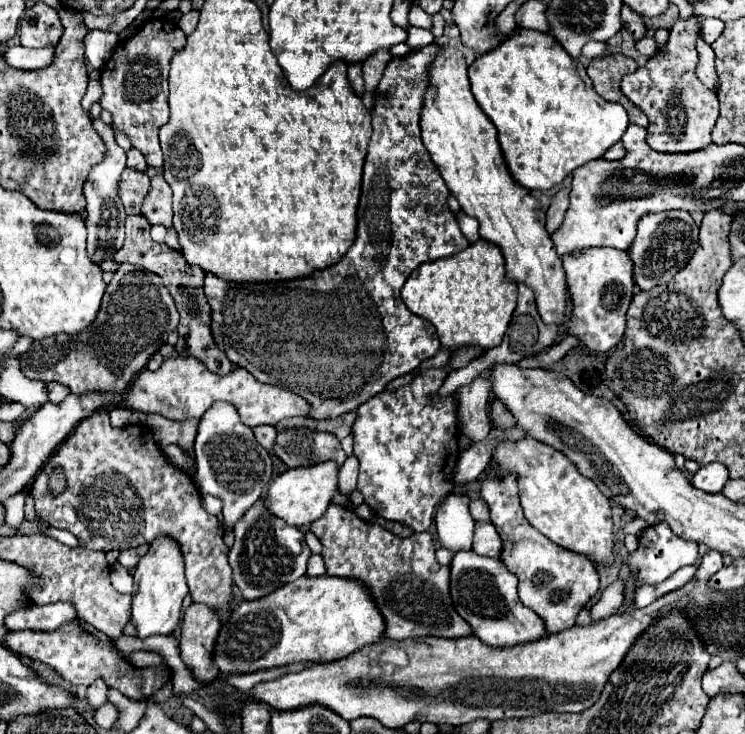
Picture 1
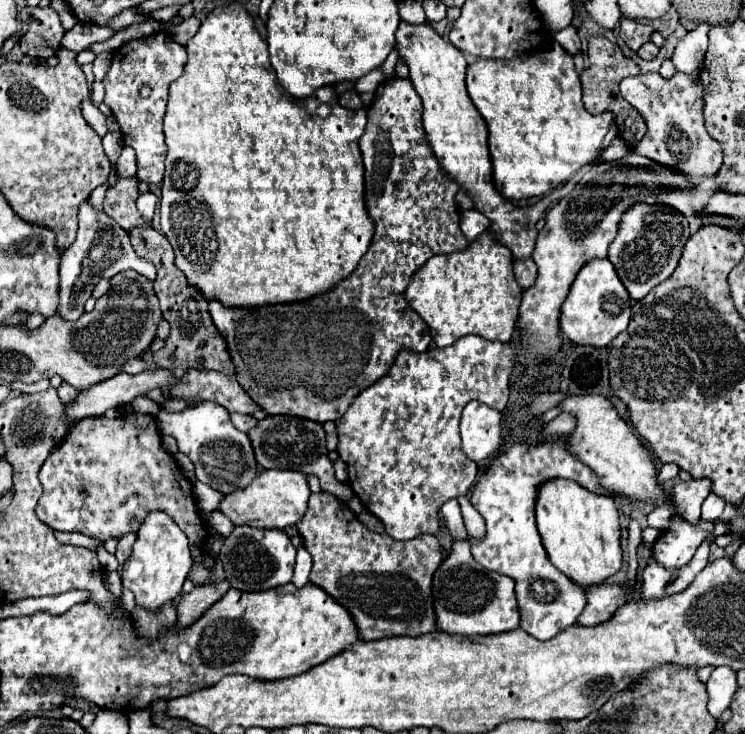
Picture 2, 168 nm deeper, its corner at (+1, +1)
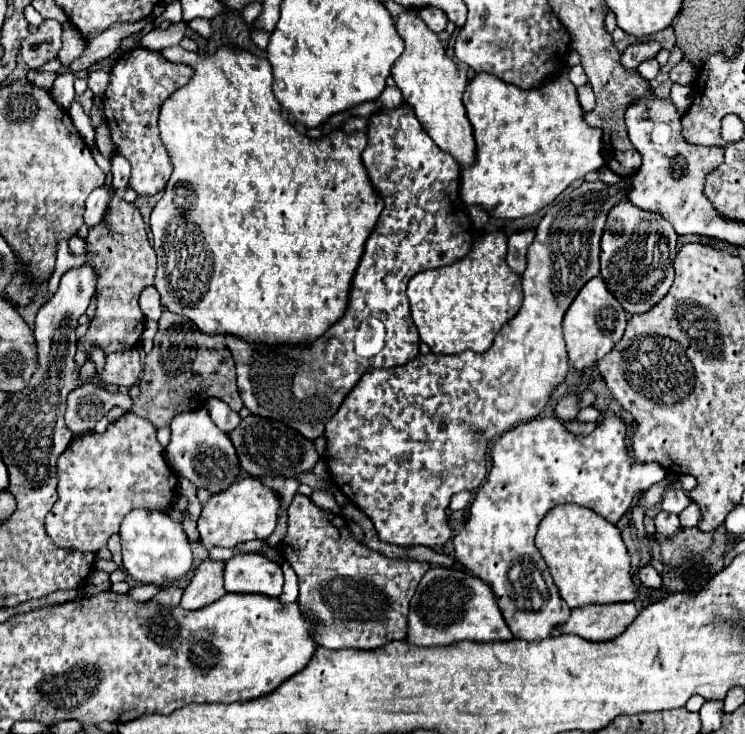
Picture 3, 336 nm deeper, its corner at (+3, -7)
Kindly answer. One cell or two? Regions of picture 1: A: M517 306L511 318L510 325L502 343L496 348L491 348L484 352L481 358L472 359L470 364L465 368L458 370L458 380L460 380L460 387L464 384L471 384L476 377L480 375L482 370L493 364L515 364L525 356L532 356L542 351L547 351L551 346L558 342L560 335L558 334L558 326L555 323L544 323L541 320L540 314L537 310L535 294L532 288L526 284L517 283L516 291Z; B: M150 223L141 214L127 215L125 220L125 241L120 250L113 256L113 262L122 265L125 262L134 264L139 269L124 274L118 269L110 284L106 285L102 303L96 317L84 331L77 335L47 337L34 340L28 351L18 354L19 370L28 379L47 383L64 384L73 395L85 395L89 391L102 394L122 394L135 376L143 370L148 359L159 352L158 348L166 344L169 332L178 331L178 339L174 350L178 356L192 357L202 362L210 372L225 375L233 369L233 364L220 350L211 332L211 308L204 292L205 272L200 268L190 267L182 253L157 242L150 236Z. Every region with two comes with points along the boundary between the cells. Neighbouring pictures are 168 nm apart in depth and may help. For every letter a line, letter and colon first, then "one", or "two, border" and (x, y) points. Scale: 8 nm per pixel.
A: one
B: two, border (139, 268), (154, 272), (162, 280), (167, 292), (174, 301), (179, 315), (177, 329)

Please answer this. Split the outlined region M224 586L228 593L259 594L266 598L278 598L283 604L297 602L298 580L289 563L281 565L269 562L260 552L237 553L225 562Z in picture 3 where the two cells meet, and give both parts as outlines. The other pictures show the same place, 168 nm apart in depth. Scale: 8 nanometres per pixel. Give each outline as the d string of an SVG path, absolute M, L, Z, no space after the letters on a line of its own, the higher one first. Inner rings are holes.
M260 552L237 553L225 562L224 586L228 593L278 598L283 585L281 566L269 562Z
M283 562L280 566L284 577L284 585L278 599L283 604L297 602L299 595L297 574L292 571L289 563Z

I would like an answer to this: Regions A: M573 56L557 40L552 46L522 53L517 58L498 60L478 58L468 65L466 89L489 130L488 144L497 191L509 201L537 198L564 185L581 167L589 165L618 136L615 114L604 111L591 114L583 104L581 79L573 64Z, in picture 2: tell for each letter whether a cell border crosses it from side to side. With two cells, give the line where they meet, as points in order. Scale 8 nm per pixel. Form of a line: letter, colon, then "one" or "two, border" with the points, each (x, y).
A: one

